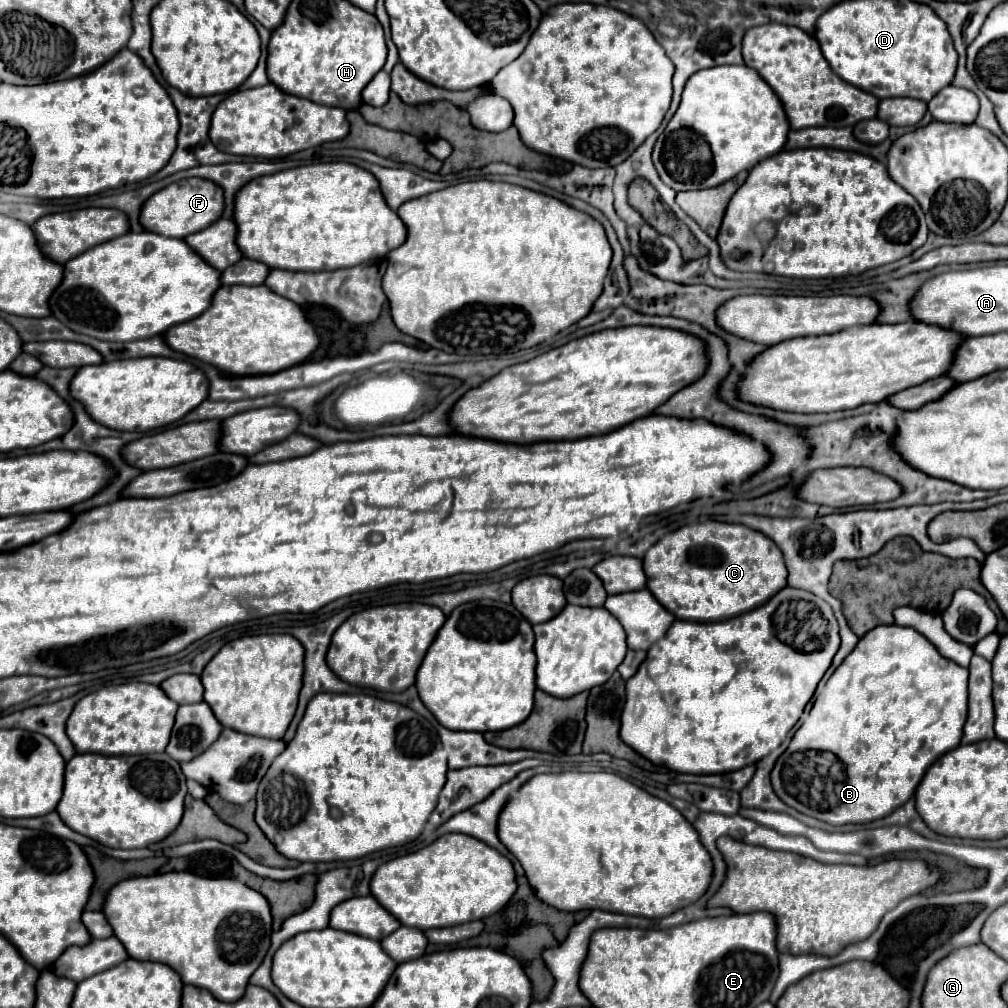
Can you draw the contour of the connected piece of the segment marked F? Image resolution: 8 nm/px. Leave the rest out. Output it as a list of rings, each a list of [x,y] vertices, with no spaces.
[[[182,179],[178,183],[172,183],[158,193],[154,193],[140,211],[140,225],[158,235],[184,239],[186,235],[194,231],[202,231],[202,227],[208,227],[222,215],[224,209],[224,197],[222,189],[216,183],[206,183],[206,179]]]

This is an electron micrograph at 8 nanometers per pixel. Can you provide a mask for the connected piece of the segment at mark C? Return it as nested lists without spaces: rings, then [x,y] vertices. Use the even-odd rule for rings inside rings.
[[[720,521],[684,525],[664,535],[658,543],[654,543],[646,551],[642,563],[646,573],[646,587],[652,591],[652,595],[676,619],[686,619],[686,621],[724,621],[742,615],[746,611],[752,611],[764,605],[782,587],[786,587],[786,577],[788,577],[786,565],[782,561],[782,551],[770,537],[740,523],[720,523]]]

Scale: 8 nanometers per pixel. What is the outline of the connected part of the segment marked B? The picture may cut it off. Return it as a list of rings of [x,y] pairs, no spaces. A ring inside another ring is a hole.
[[[874,627],[826,681],[808,719],[794,733],[788,749],[778,757],[772,769],[774,793],[792,809],[832,825],[882,819],[914,795],[926,769],[938,757],[960,745],[966,703],[968,669],[942,657],[924,635],[918,635],[910,627]],[[808,751],[832,753],[836,759],[812,759]]]

